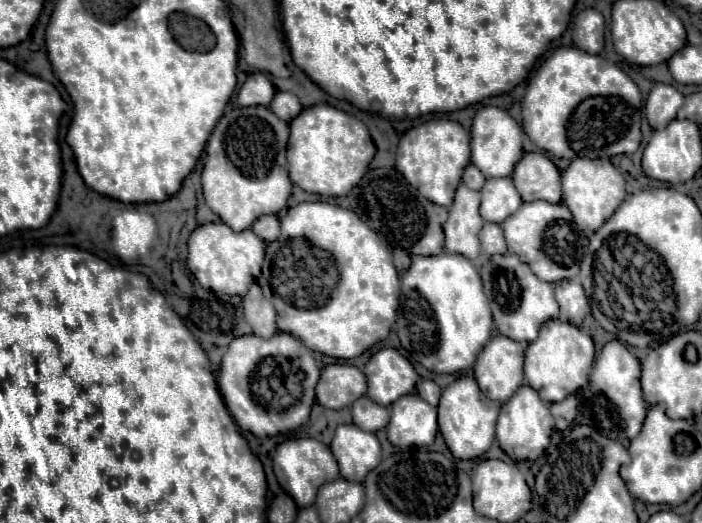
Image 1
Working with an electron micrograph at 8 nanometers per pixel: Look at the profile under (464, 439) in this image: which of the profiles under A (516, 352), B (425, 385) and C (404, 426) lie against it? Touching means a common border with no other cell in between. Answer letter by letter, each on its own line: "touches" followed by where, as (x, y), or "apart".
A: touches (483, 390)
B: touches (439, 398)
C: touches (436, 419)

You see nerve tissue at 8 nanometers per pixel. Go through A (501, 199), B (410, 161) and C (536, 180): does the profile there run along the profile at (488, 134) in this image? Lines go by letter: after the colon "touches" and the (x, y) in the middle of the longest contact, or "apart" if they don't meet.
A: touches (498, 176)
B: touches (469, 146)
C: touches (516, 163)

